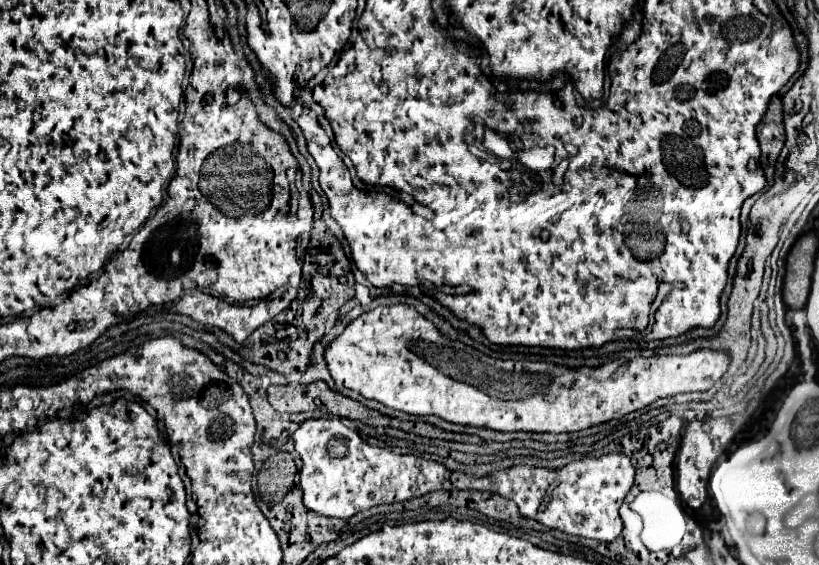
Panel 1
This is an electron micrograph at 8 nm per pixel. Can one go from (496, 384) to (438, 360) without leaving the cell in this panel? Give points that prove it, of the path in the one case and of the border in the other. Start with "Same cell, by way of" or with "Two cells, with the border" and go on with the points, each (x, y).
Same cell, by way of (467, 377)

